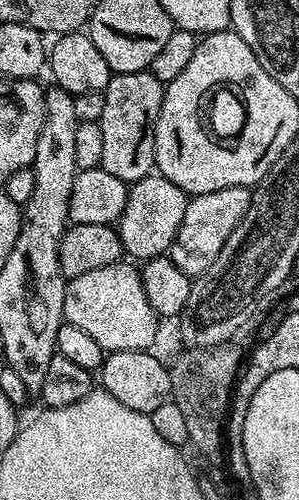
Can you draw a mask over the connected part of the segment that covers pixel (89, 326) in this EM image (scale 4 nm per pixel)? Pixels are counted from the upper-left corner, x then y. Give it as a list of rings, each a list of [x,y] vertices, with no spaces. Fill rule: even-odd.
[[[123,260],[113,262],[84,276],[69,279],[64,292],[64,319],[76,324],[88,336],[96,339],[96,344],[104,352],[115,350],[150,350],[158,338],[160,319],[152,312],[148,296],[144,296],[142,275],[137,265]]]

